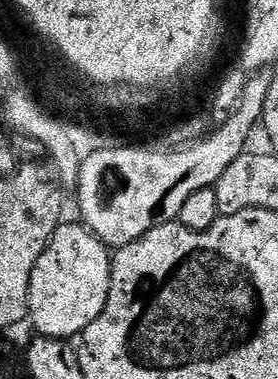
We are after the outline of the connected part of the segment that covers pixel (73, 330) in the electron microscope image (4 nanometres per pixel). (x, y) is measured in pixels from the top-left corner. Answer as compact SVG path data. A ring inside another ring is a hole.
M76 223L58 224L49 245L43 254L39 254L35 270L31 270L27 320L33 323L38 337L50 336L53 340L63 341L80 337L87 326L103 314L103 306L107 306L113 265L110 249L84 223Z

